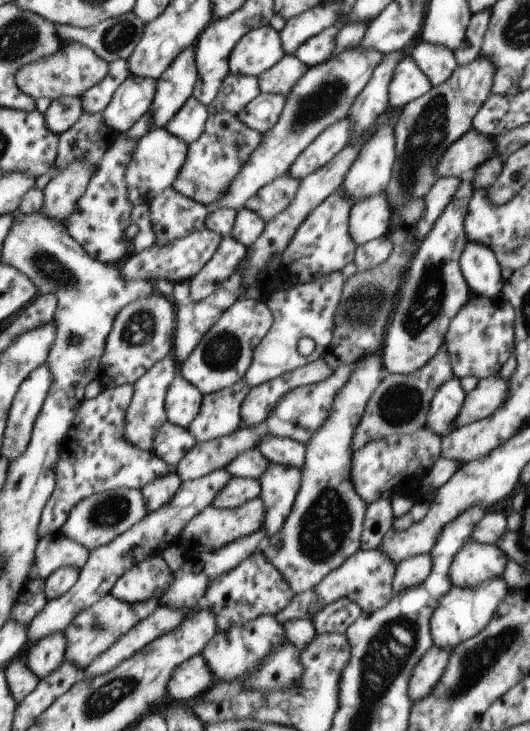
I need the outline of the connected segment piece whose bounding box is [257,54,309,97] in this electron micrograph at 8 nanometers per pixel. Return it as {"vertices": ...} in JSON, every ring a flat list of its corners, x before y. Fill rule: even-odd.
{"vertices":[[284,55,272,68,265,70,257,79,262,93,284,95,302,78,309,69,296,55]]}

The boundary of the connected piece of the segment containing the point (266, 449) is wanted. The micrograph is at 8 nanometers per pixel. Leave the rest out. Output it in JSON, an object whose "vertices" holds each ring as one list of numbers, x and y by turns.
{"vertices":[[264,437,256,449,277,465,301,470,305,463,305,446,289,438]]}

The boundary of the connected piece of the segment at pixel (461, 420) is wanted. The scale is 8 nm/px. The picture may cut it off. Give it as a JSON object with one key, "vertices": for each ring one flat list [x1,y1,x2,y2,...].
{"vertices":[[500,375,479,379,474,390,466,393,460,414,456,417,456,426,488,418,504,404,509,395,509,380]]}

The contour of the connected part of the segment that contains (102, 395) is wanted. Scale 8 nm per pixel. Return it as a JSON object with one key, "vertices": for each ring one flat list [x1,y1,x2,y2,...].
{"vertices":[[123,384,109,389,103,389,96,398,87,399,78,407,70,430,63,438,59,450,58,462,55,468,55,489,43,508,39,523,39,540,47,535,53,535,66,522,68,513,79,500,96,493,106,492,115,488,142,490,147,484,165,477,169,473,169,465,158,458,153,451,143,451,127,443,124,438,125,414,133,397,134,387]]}

